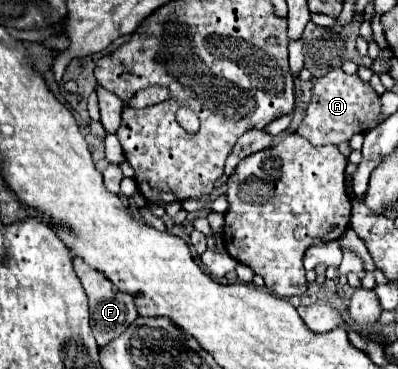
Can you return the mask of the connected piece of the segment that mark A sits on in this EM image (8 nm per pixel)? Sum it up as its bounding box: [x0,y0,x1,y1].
[296,68,380,146]

